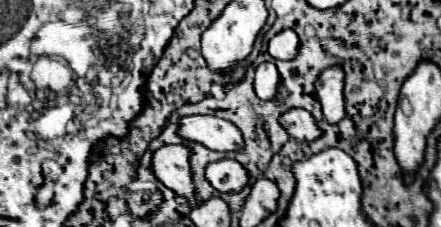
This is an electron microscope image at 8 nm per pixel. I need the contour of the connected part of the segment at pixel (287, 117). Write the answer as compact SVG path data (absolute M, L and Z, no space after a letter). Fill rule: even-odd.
M288 109L280 115L278 121L282 123L282 127L286 127L290 137L298 141L312 141L320 137L320 129L316 127L316 121L304 109Z

